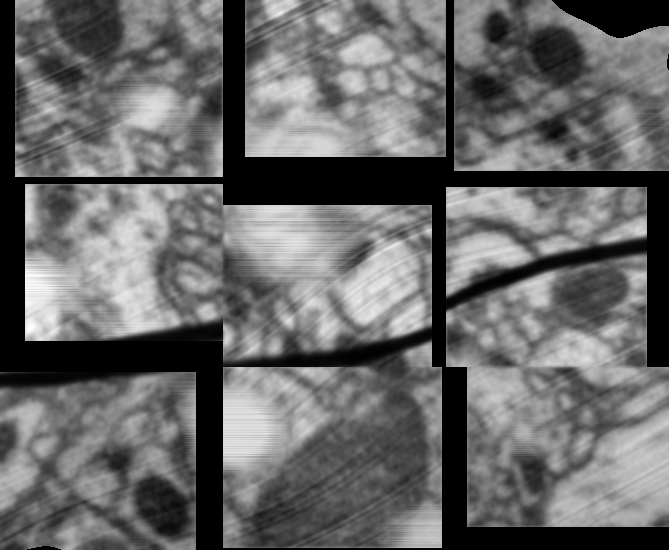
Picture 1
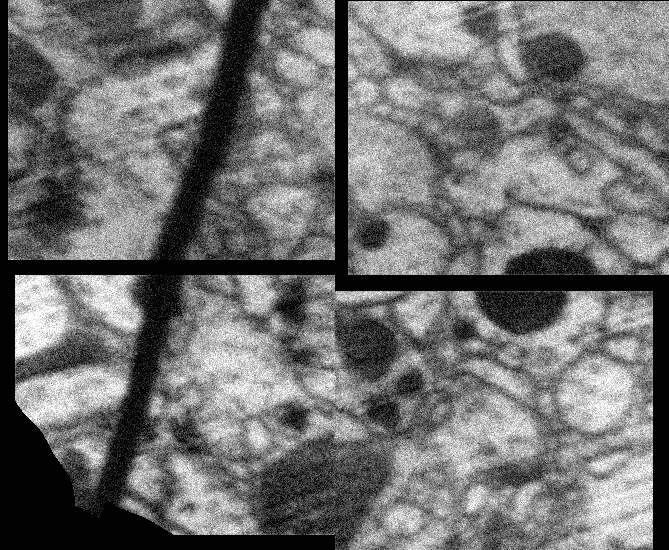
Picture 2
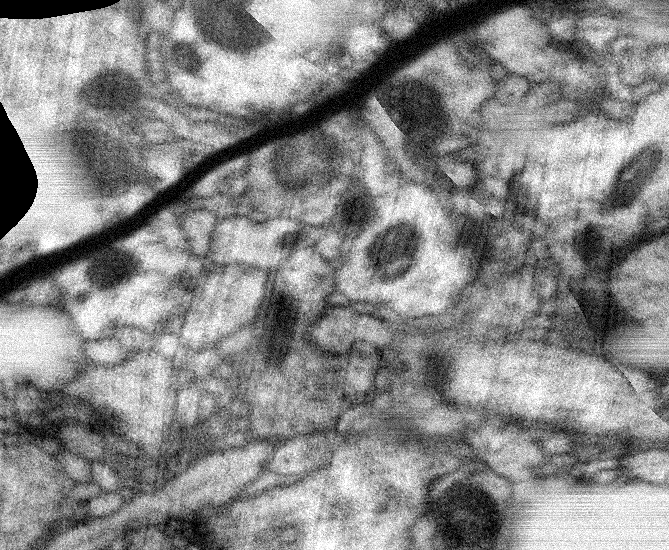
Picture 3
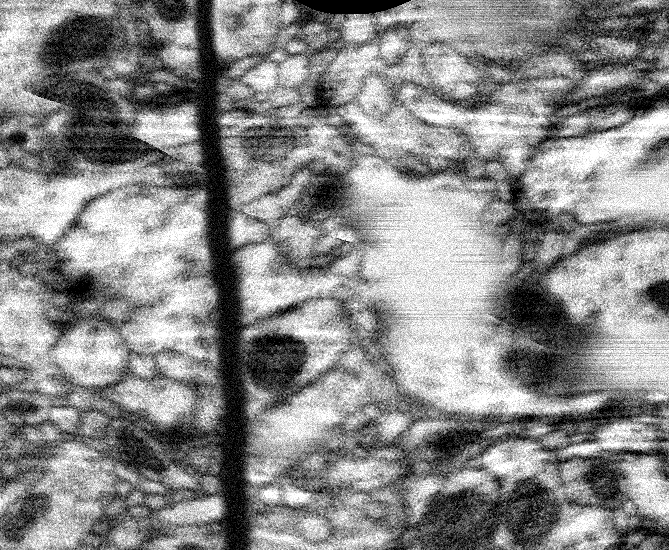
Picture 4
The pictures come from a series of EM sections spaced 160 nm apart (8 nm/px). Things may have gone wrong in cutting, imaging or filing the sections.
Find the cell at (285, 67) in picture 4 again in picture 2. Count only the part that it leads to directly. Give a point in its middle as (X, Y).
(298, 71)

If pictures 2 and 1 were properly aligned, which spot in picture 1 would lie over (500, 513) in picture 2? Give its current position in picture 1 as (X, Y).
(536, 471)

